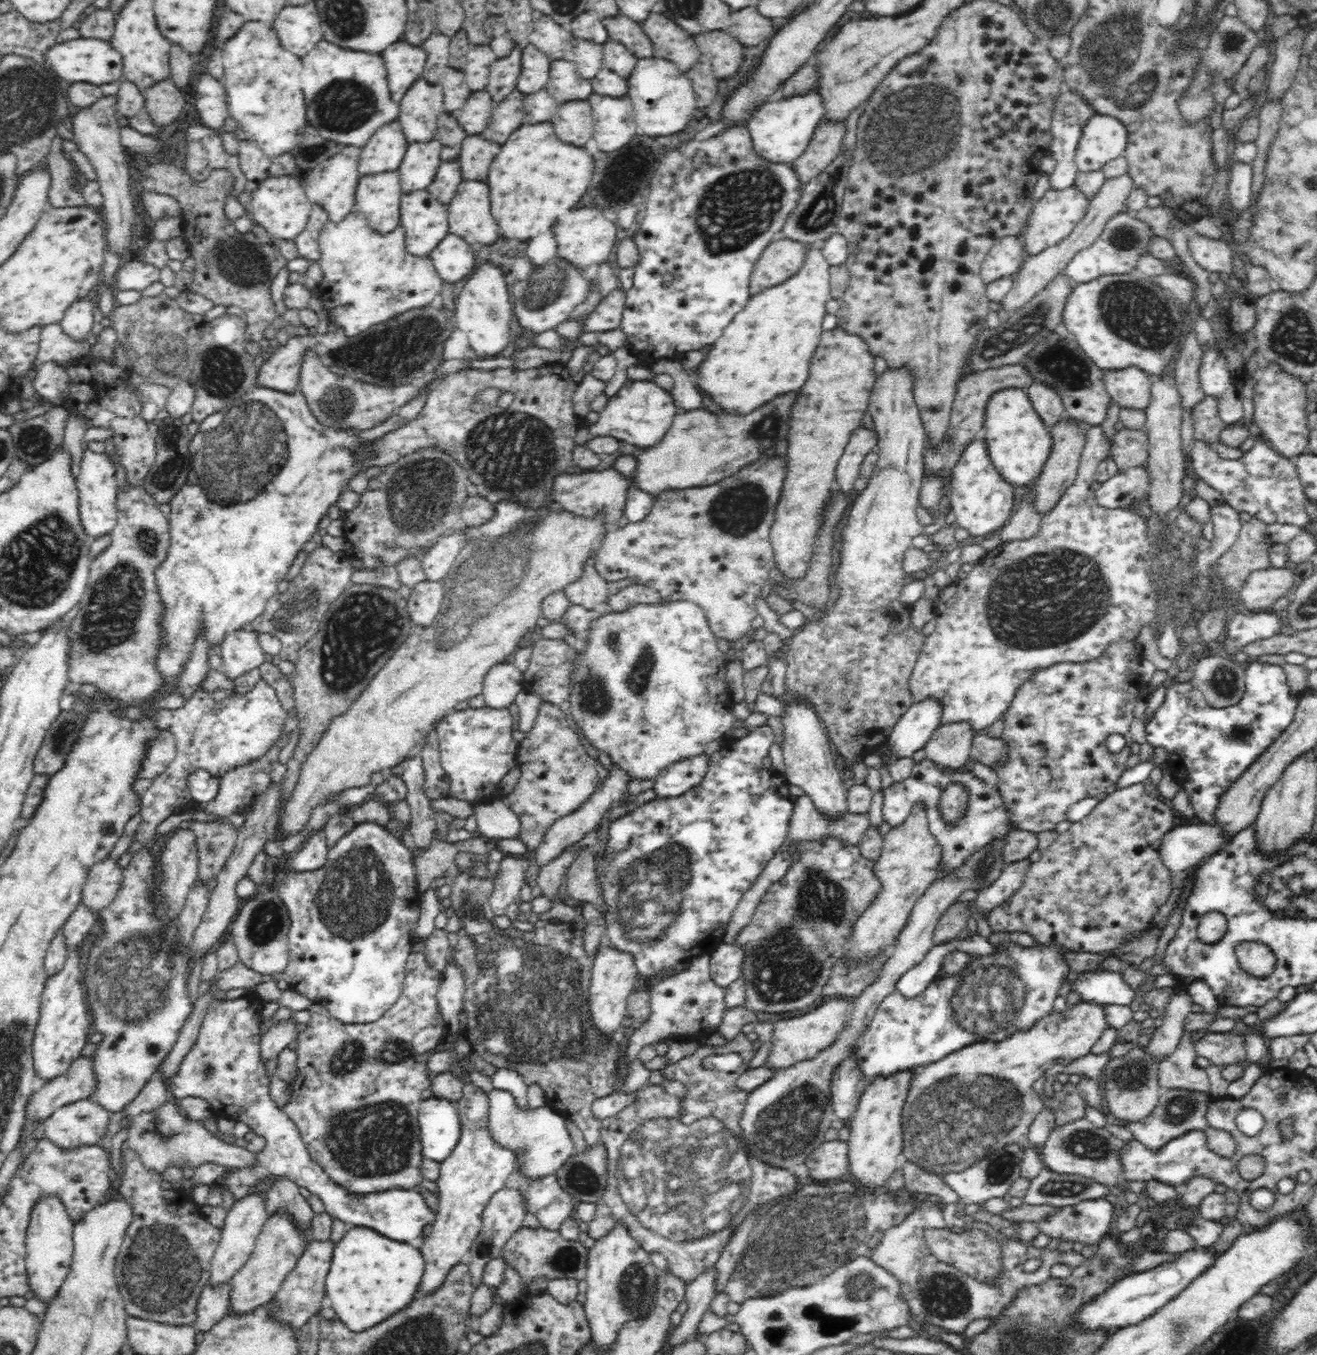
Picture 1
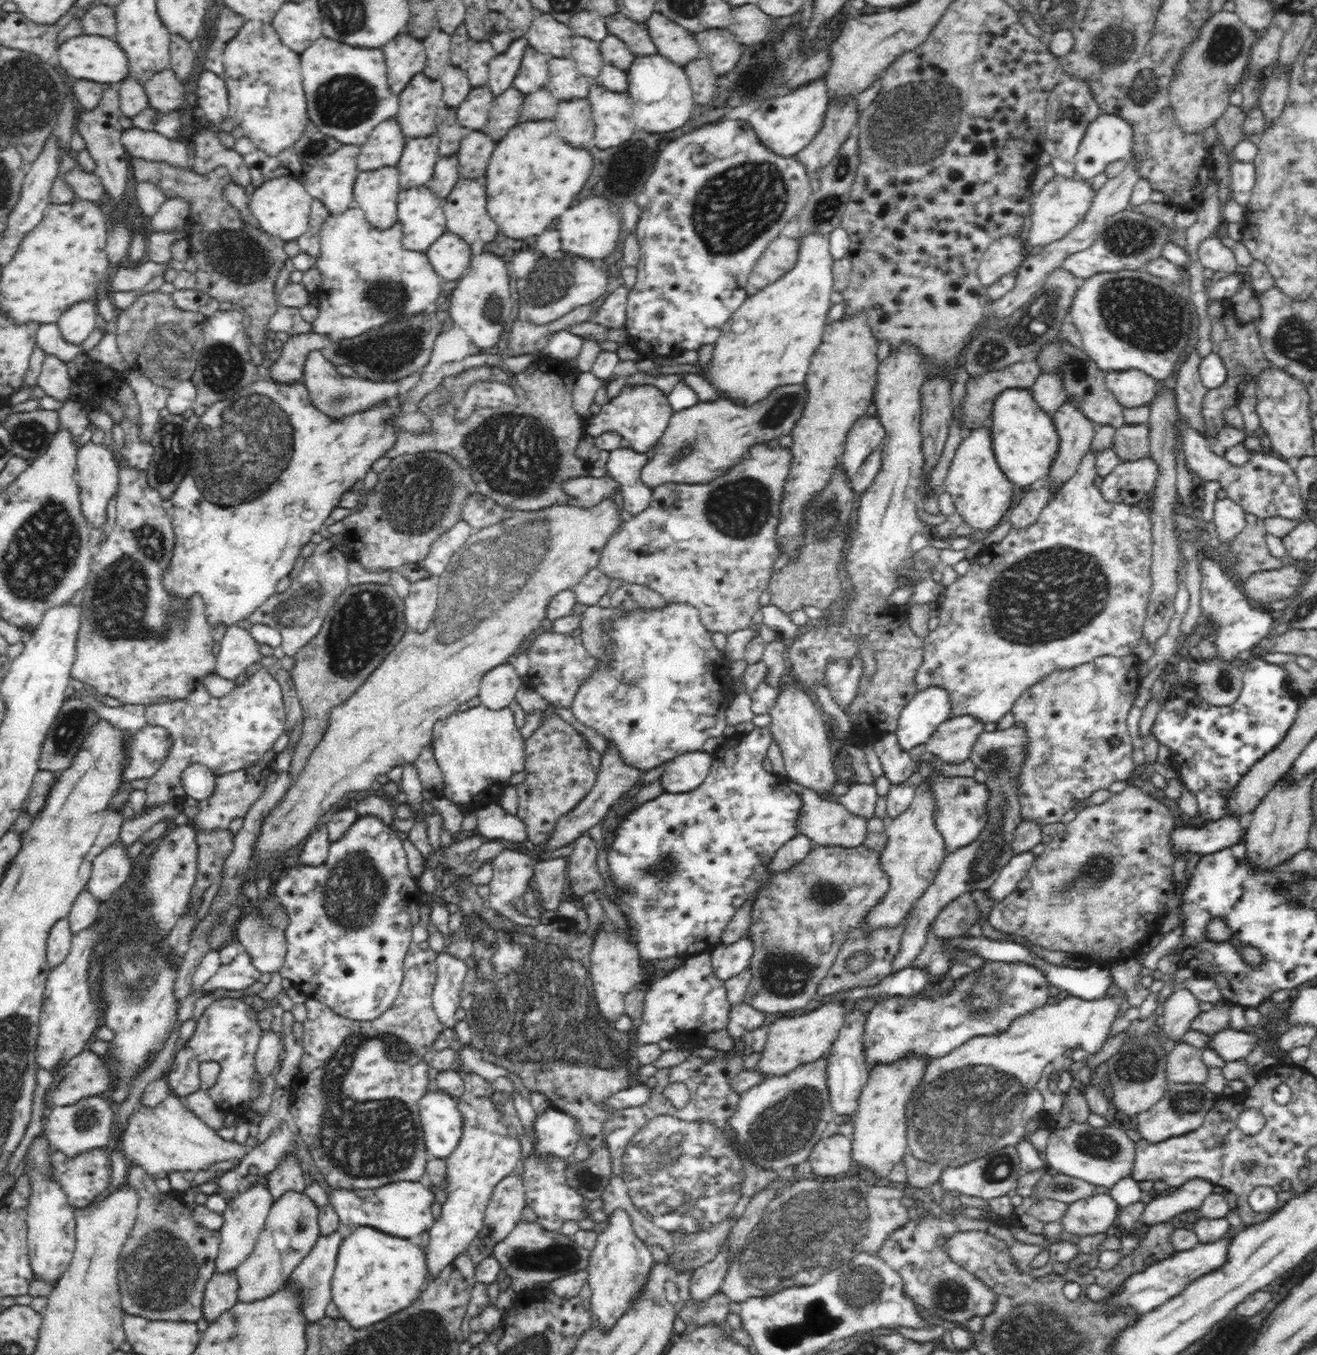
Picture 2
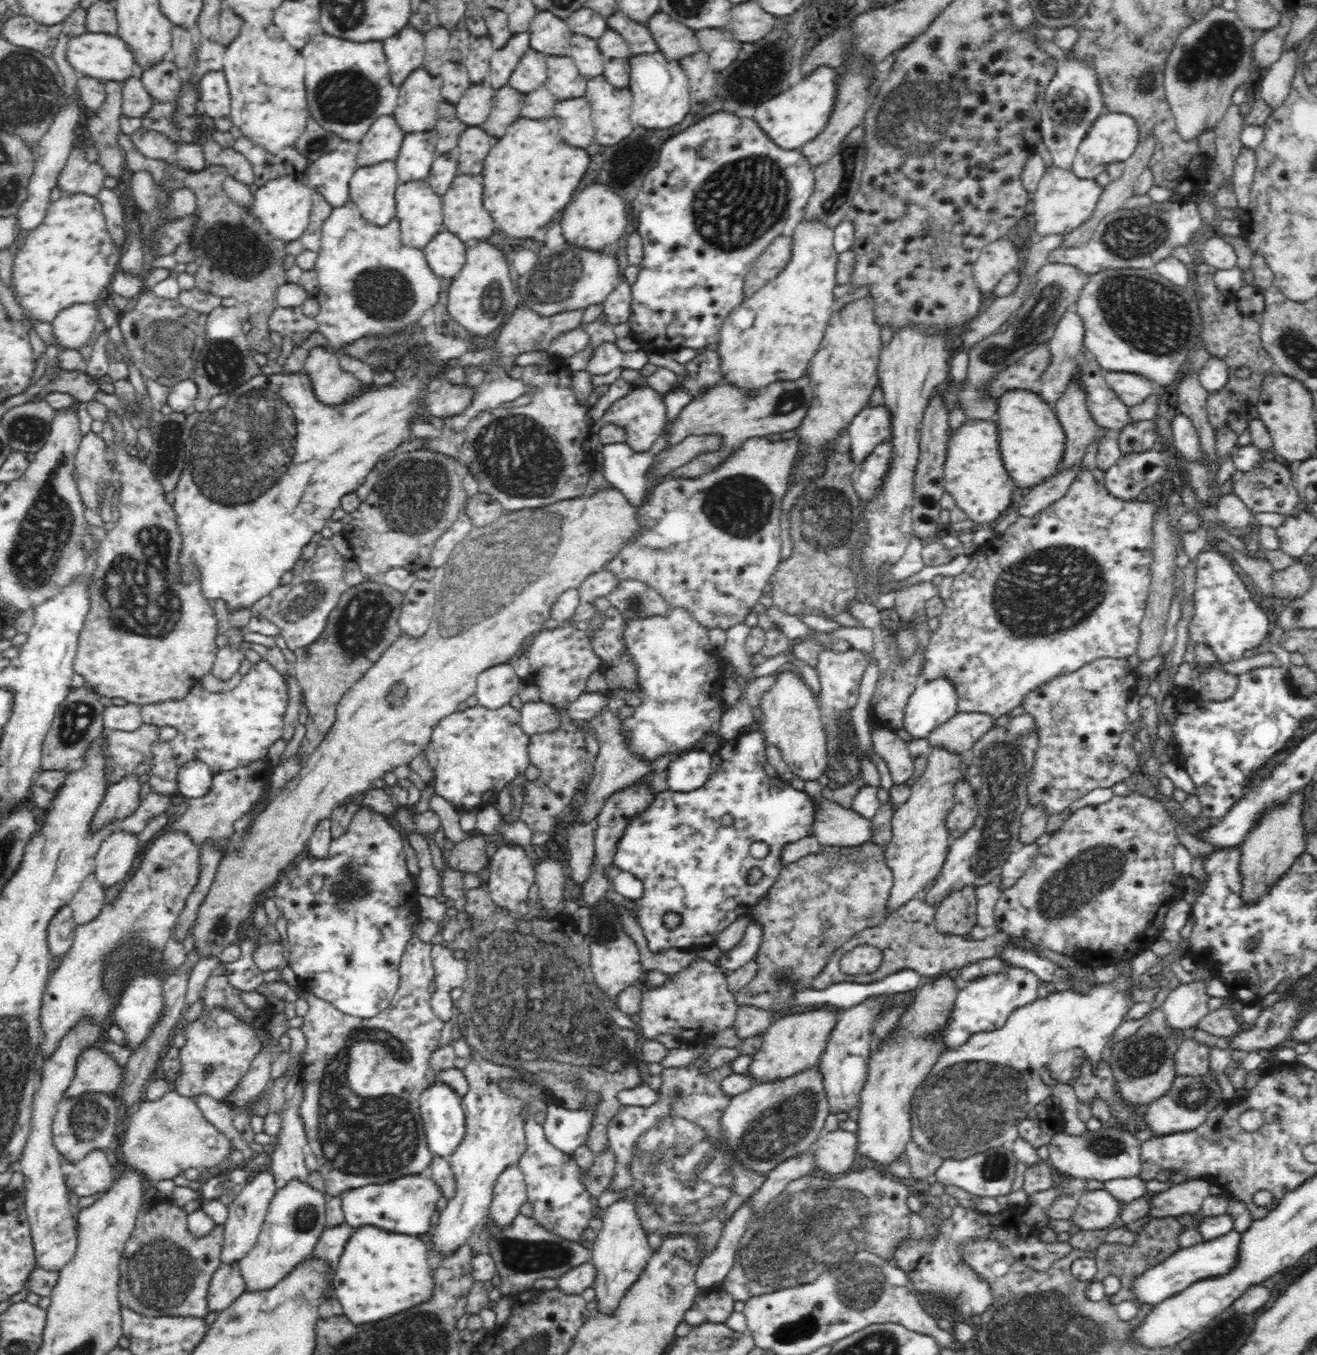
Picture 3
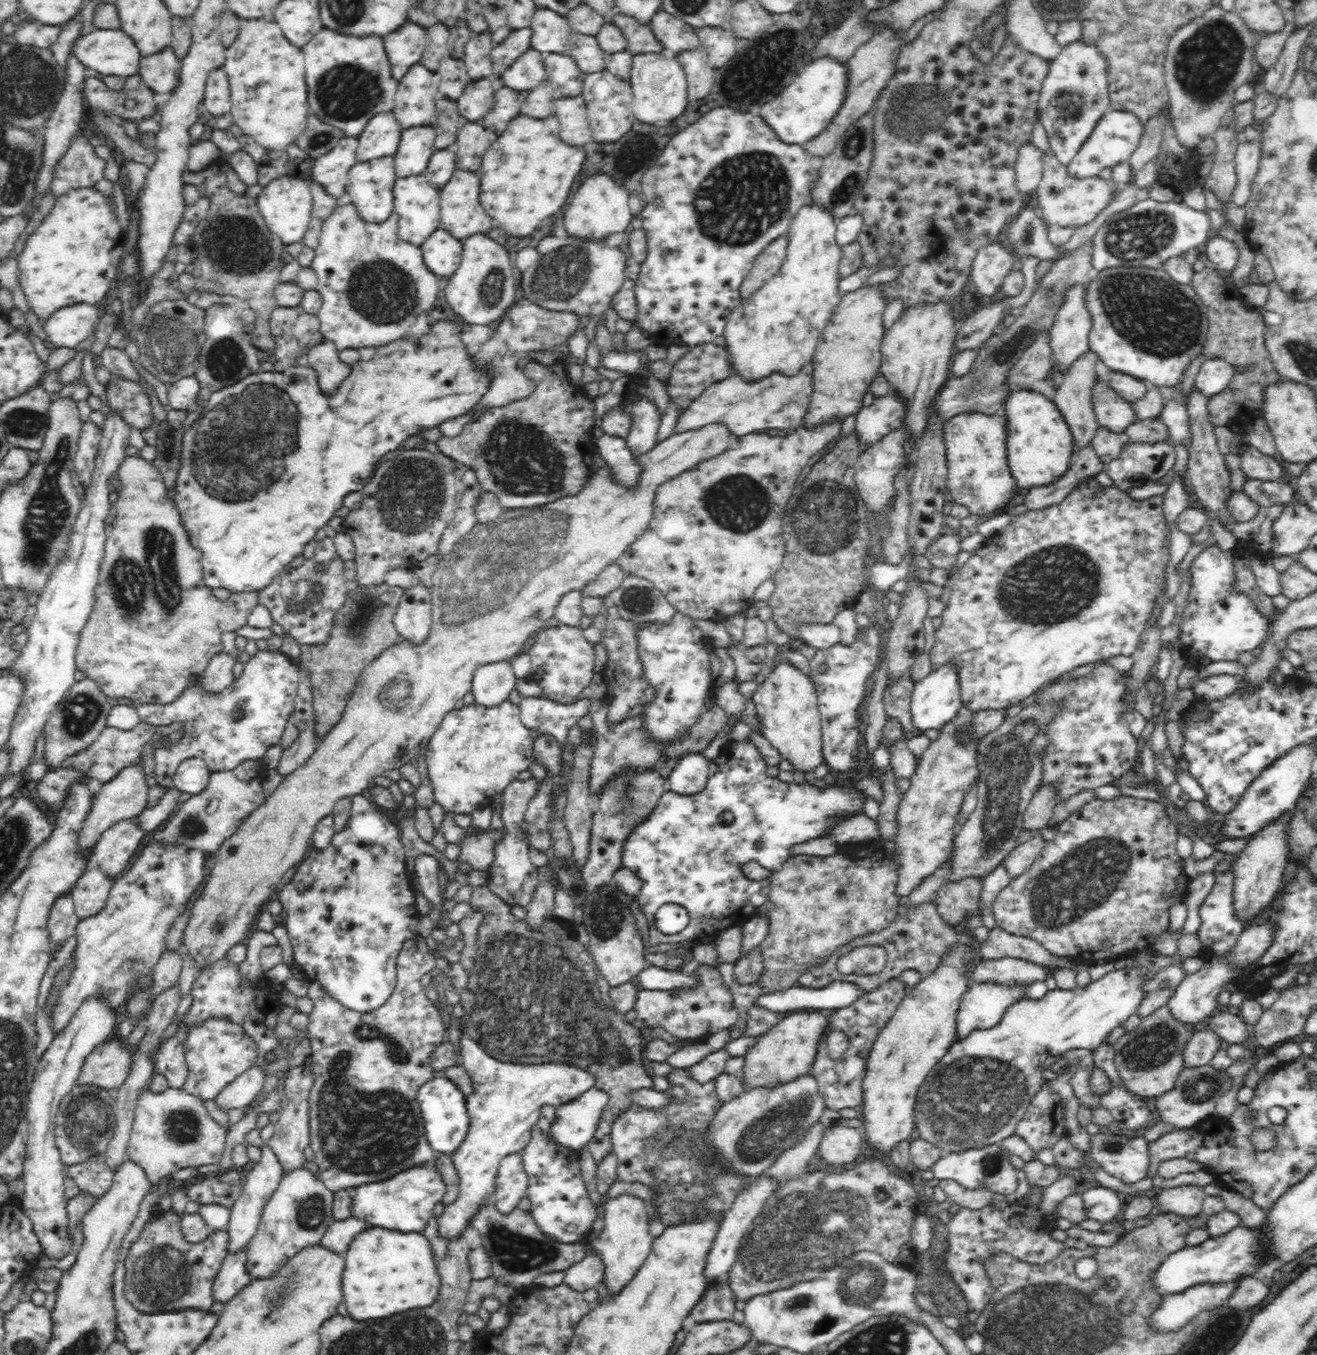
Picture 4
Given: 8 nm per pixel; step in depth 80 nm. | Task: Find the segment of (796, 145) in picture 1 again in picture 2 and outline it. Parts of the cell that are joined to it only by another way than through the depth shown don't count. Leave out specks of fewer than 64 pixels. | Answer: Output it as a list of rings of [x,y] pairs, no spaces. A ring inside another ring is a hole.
[[[823,76],[823,78],[815,79],[811,83],[791,90],[790,94],[766,99],[749,116],[748,121],[750,121],[750,125],[753,126],[760,141],[774,154],[796,156],[810,144],[818,130],[822,128],[829,102],[829,89]]]

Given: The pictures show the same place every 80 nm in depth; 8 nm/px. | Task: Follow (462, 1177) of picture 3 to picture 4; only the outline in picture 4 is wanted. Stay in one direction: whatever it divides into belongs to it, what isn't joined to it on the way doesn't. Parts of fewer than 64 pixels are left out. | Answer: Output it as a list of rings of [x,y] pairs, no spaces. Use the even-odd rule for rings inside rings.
[[[468,1034],[462,1036],[463,1067],[468,1071],[472,1081],[472,1092],[466,1097],[466,1110],[469,1111],[469,1130],[462,1144],[451,1154],[451,1160],[459,1178],[459,1193],[457,1197],[446,1204],[442,1214],[437,1217],[438,1233],[446,1241],[462,1237],[469,1222],[476,1213],[486,1205],[493,1202],[495,1193],[495,1180],[499,1172],[499,1163],[507,1155],[518,1154],[524,1150],[530,1140],[530,1130],[538,1122],[542,1106],[560,1106],[571,1103],[589,1088],[594,1087],[594,1075],[586,1069],[576,1068],[564,1063],[531,1064],[500,1062],[488,1056],[480,1045],[469,1038]]]

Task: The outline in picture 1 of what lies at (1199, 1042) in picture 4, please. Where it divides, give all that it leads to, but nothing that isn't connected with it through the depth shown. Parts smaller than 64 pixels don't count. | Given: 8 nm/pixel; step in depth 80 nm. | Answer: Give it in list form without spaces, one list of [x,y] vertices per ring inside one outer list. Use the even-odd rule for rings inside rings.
[[[1182,1038],[1176,1050],[1158,1063],[1158,1085],[1161,1090],[1182,1089],[1210,1095],[1210,1081],[1205,1069],[1196,1065],[1192,1040]]]

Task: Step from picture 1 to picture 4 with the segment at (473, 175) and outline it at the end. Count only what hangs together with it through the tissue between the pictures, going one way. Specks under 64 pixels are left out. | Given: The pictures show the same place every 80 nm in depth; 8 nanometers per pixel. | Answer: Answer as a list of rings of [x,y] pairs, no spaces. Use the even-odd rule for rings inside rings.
[[[467,121],[458,131],[456,143],[456,168],[463,171],[476,172],[480,168],[480,158],[484,156],[486,148],[496,140],[496,134],[485,127],[480,122]]]

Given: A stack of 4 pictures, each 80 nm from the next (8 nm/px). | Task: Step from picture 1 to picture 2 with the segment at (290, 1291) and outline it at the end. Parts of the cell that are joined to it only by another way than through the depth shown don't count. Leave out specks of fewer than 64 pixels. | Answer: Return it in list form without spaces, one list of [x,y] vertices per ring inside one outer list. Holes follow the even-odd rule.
[[[334,1231],[328,1236],[319,1235],[316,1244],[293,1270],[286,1281],[294,1282],[304,1293],[304,1317],[315,1322],[324,1317],[330,1302],[330,1280],[336,1266],[336,1256],[342,1236]]]

